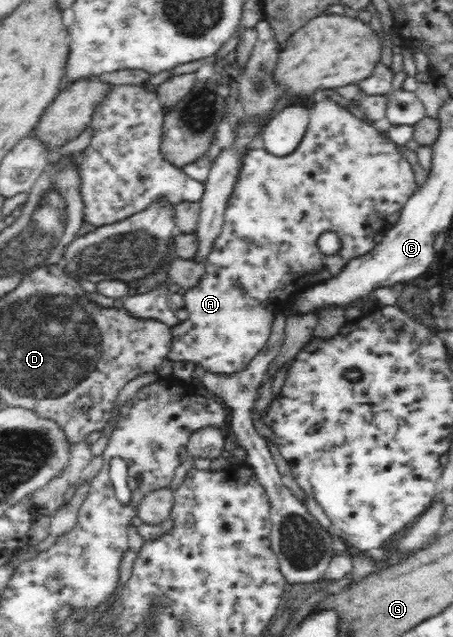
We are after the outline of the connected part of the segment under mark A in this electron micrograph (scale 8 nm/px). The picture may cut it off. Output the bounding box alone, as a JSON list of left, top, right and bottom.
[167,98,417,374]

